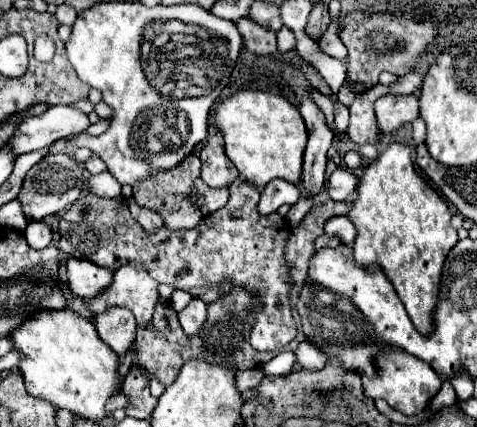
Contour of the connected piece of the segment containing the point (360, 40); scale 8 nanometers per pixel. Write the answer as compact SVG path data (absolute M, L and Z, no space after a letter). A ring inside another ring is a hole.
M361 11L349 13L345 19L345 27L341 31L341 41L348 50L349 79L371 87L377 83L377 77L381 71L389 71L395 75L409 73L411 65L417 61L425 45L429 45L435 35L437 31L433 27L433 21L429 19L423 23L417 23L413 19L395 17L391 13L377 13L377 15L365 15Z

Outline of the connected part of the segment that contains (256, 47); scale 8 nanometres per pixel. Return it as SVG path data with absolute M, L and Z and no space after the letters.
M243 17L235 25L237 25L237 29L243 37L243 43L245 43L247 51L251 51L255 55L271 55L271 53L277 51L275 35L269 33L267 29L263 29L261 25L257 25L255 21Z

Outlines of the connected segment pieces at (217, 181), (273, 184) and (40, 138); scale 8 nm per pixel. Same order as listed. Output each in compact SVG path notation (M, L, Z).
M221 135L209 137L205 147L201 149L199 157L201 157L201 163L203 163L201 179L209 187L217 187L217 189L229 187L239 177L235 165L225 157Z
M273 179L273 181L269 181L269 185L261 193L259 213L261 215L269 215L269 213L277 211L285 203L289 203L289 205L297 203L299 197L301 197L301 193L299 193L299 189L291 181Z
M55 105L39 117L27 117L5 145L11 145L13 153L23 155L29 151L45 149L57 139L67 139L75 133L81 133L89 125L89 117L79 109L71 105Z

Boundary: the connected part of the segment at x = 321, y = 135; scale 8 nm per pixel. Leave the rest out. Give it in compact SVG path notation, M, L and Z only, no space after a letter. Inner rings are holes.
M301 99L299 111L309 131L309 141L307 141L305 157L303 157L303 175L299 185L305 197L315 197L325 189L327 149L333 143L333 131L327 127L323 113L311 99Z

